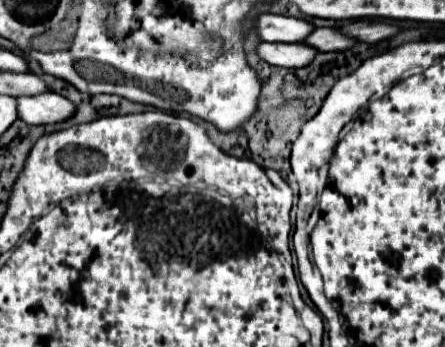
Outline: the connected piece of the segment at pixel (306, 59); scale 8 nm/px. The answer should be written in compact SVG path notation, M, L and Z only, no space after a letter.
M260 43L256 47L256 53L268 65L296 69L308 65L314 59L316 49L304 43Z

